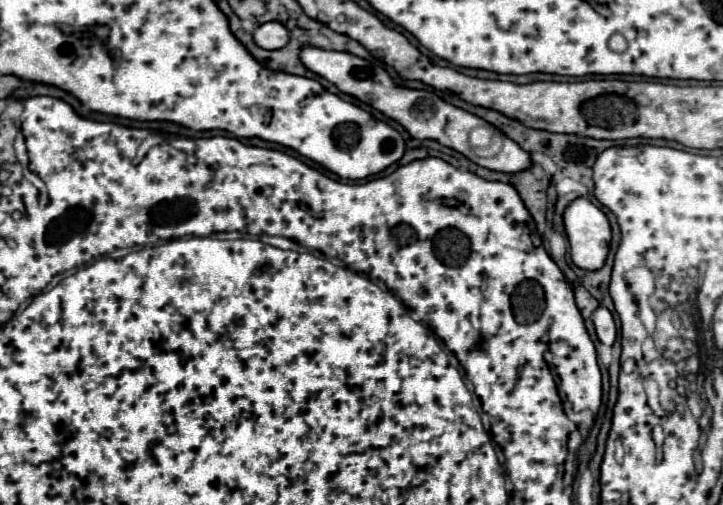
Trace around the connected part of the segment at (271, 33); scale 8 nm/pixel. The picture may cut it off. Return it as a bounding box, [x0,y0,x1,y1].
[253,23,289,49]

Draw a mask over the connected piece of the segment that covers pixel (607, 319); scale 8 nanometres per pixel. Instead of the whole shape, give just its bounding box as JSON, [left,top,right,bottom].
[593,307,617,347]

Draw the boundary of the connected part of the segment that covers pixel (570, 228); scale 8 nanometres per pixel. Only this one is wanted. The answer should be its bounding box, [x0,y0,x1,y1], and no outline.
[563,197,611,271]

